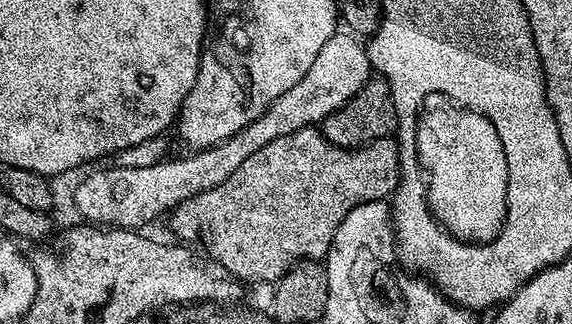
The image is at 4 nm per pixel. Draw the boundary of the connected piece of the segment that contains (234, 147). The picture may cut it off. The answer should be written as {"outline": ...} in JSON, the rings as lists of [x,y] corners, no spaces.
{"outline":[[[349,32],[333,34],[328,44],[320,48],[316,55],[316,64],[308,68],[308,73],[300,79],[300,84],[296,84],[284,96],[280,96],[280,100],[276,100],[270,105],[270,109],[265,110],[256,120],[252,120],[252,124],[248,124],[236,136],[215,146],[209,146],[206,150],[187,153],[187,158],[178,158],[175,162],[163,160],[148,168],[122,168],[111,165],[108,170],[91,169],[87,179],[76,190],[79,216],[87,223],[97,224],[102,228],[146,228],[142,226],[156,221],[161,214],[162,217],[169,215],[170,211],[175,210],[184,200],[200,192],[208,192],[216,188],[216,184],[224,184],[224,180],[228,180],[228,176],[232,176],[232,172],[236,172],[236,168],[240,168],[240,164],[244,164],[244,160],[248,160],[252,152],[260,152],[264,144],[272,144],[272,140],[288,136],[305,126],[318,126],[325,118],[332,116],[332,112],[348,104],[348,100],[352,100],[356,92],[360,92],[360,88],[364,88],[364,84],[371,77],[372,67],[370,58],[366,55],[365,45]]]}

